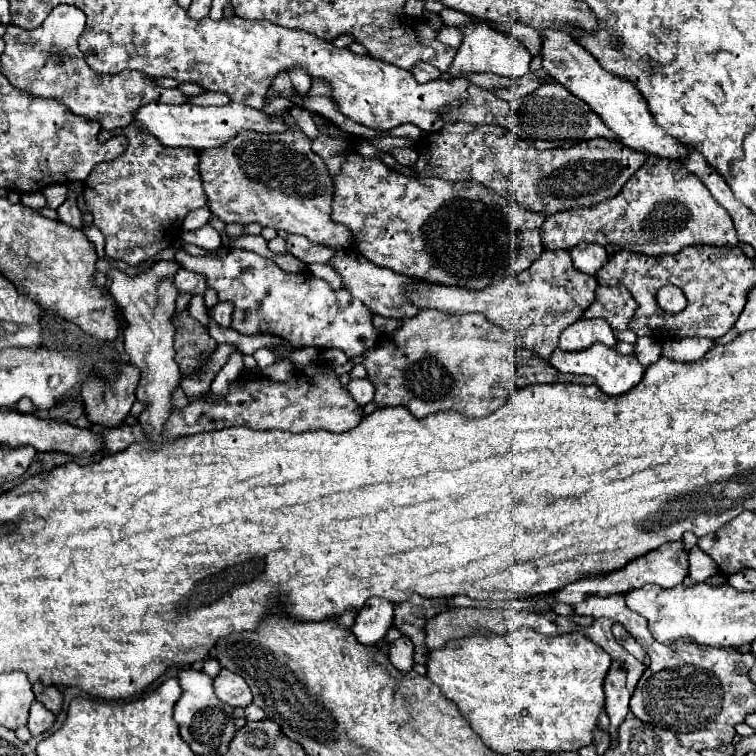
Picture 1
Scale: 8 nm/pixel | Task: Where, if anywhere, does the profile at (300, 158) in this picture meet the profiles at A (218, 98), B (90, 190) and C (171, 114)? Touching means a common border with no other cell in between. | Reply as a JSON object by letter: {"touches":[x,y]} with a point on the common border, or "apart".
{"A":"apart","B":{"touches":[201,178]},"C":{"touches":[253,131]}}

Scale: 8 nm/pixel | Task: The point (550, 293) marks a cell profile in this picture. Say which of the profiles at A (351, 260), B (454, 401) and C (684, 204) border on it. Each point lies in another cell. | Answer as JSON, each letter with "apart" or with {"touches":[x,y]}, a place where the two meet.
{"A":{"touches":[409,298]},"B":{"touches":[499,325]},"C":{"touches":[556,249]}}

